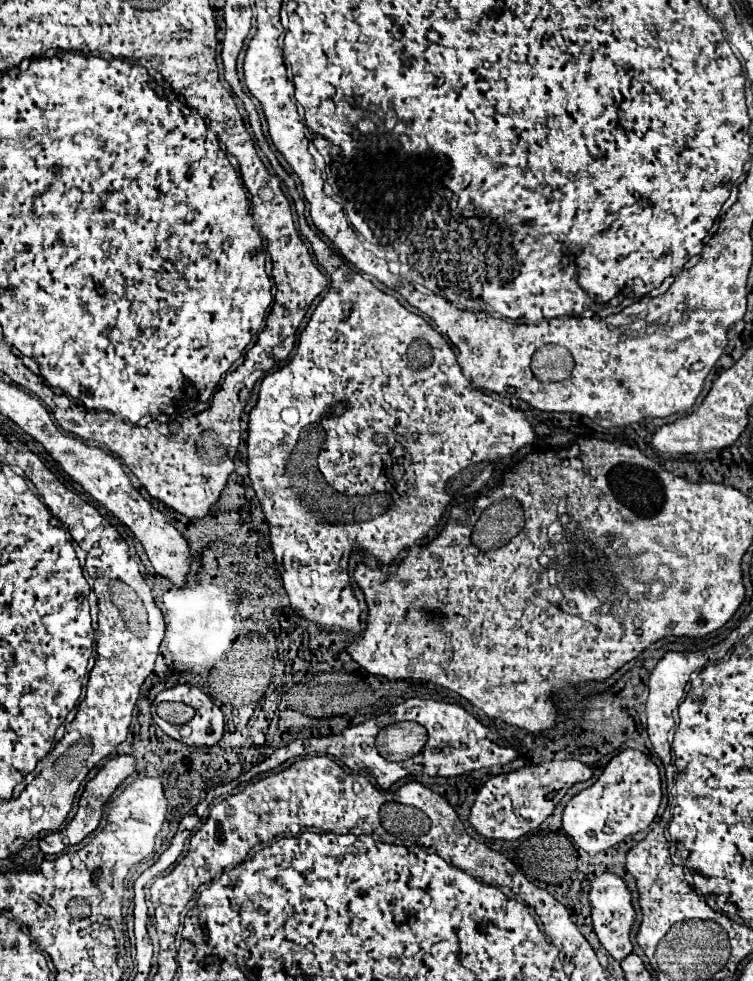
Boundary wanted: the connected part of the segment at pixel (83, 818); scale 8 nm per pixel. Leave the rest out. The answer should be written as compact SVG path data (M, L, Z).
M116 755L114 759L108 759L106 765L98 771L98 775L96 775L90 783L86 783L74 819L72 819L66 827L61 827L58 831L51 832L40 839L40 843L38 843L40 849L42 849L44 853L48 853L48 855L58 855L58 853L62 853L68 845L78 845L86 835L90 835L90 833L100 825L100 819L102 819L102 815L104 815L104 805L108 803L110 795L116 791L116 787L118 787L130 773L134 773L134 757L132 757L132 755Z

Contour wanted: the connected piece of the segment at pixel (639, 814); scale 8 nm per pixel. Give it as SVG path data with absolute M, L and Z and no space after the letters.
M626 749L612 757L592 787L580 791L568 801L562 813L562 829L584 851L598 853L644 831L658 813L660 797L658 767L644 753Z

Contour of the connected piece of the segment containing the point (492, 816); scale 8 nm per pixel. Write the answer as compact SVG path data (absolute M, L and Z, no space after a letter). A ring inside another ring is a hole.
M576 759L550 761L538 767L524 767L508 775L496 775L478 791L478 797L470 809L470 825L486 839L516 841L552 815L554 807L574 783L588 781L590 777L592 769Z

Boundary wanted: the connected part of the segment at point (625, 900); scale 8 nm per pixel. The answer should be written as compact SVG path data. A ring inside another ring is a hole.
M604 873L592 881L590 889L590 905L592 905L592 925L596 929L596 935L600 939L600 945L616 959L622 961L632 953L632 941L630 941L630 927L634 923L636 911L630 903L630 891L626 883L614 875L614 873Z

